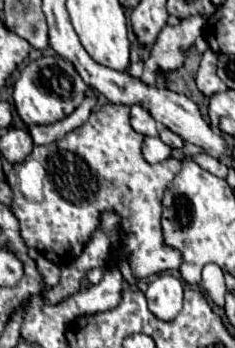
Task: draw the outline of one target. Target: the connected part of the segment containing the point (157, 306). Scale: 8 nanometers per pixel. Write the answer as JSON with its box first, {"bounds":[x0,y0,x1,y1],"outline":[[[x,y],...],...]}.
{"bounds":[146,272,184,320],"outline":[[[168,272],[154,276],[146,290],[150,312],[160,320],[174,320],[182,308],[182,292],[184,286],[176,276]]]}

